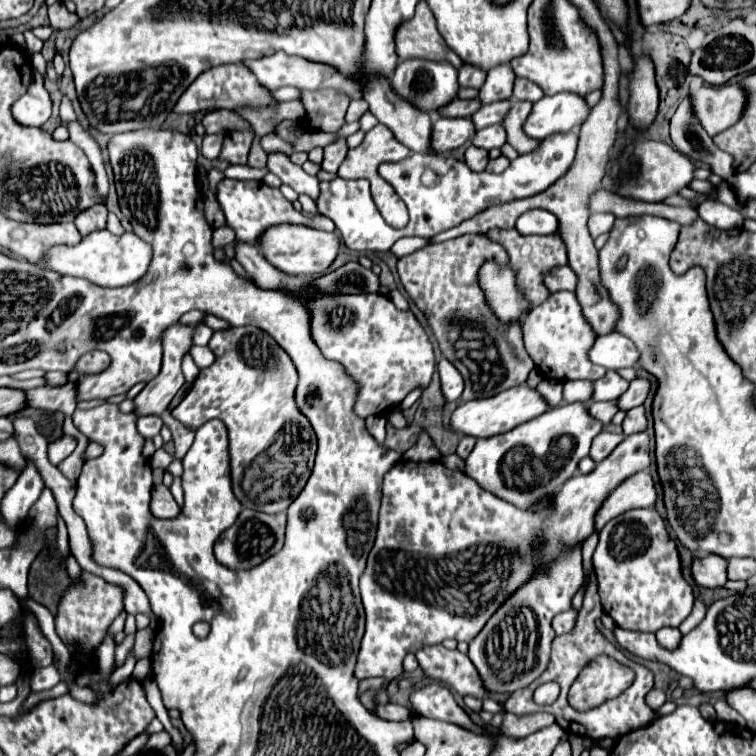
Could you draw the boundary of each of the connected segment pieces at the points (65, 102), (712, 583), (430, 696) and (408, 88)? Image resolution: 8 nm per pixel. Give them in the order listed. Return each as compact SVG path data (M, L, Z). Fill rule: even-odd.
M66 96L61 101L59 116L62 122L70 122L77 119L73 106Z
M704 554L692 562L692 578L698 586L718 588L726 582L726 560L714 554Z
M438 682L428 684L420 690L414 690L410 696L410 702L414 706L414 712L420 716L444 720L444 722L454 722L458 726L464 726L464 728L476 732L476 734L482 734L482 730L478 726L474 726L468 718L468 714L456 704L450 688L446 688Z
M404 60L398 62L394 76L392 76L392 86L394 90L404 96L406 100L410 100L416 108L426 110L426 112L436 112L438 108L446 106L450 100L456 98L458 92L458 80L456 80L456 70L450 62L440 60Z

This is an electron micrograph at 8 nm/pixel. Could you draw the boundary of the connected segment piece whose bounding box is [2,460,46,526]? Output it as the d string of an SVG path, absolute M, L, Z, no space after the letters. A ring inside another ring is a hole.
M26 460L26 468L20 474L18 482L6 492L2 500L2 516L10 526L18 526L26 516L32 504L40 498L42 490L46 488L38 468L34 462Z

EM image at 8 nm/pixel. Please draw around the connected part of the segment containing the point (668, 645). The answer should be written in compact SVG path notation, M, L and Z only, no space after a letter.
M662 628L656 632L656 640L662 648L666 650L674 650L680 646L680 640L682 640L682 634L678 628Z

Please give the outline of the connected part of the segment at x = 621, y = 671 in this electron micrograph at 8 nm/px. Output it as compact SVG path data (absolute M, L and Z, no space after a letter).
M598 656L594 662L588 662L580 672L576 682L570 688L570 704L578 710L594 708L602 700L618 696L634 682L632 668L620 664L610 656Z

